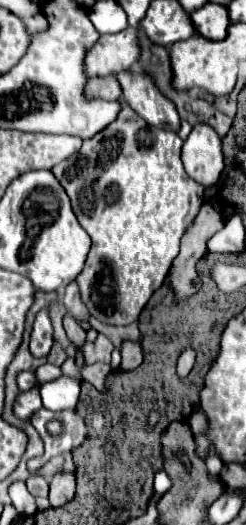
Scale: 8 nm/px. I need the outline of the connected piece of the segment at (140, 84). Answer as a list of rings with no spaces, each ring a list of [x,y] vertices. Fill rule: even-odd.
[[[124,70],[118,72],[118,80],[122,86],[124,100],[144,116],[144,120],[150,126],[166,128],[166,130],[178,130],[180,128],[180,116],[176,112],[176,106],[162,96],[162,92],[152,84],[152,76],[148,72],[140,70]]]

